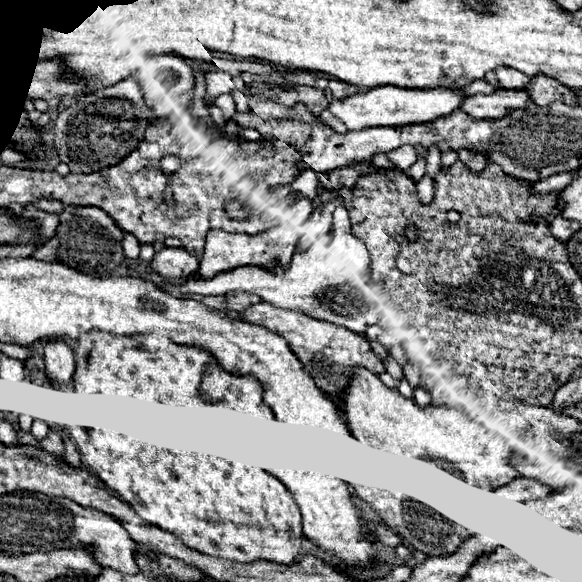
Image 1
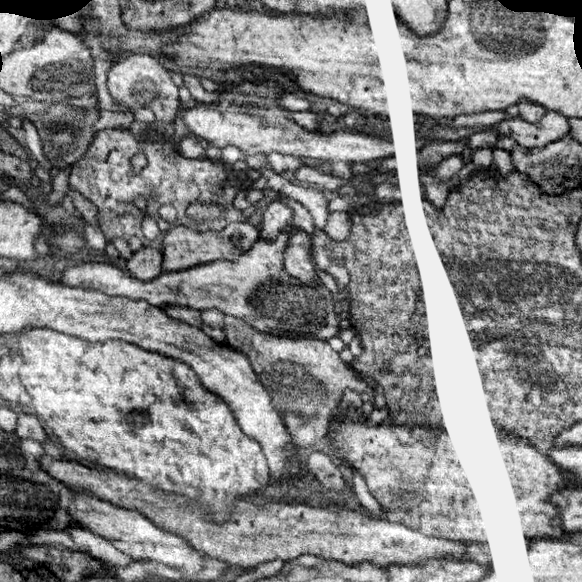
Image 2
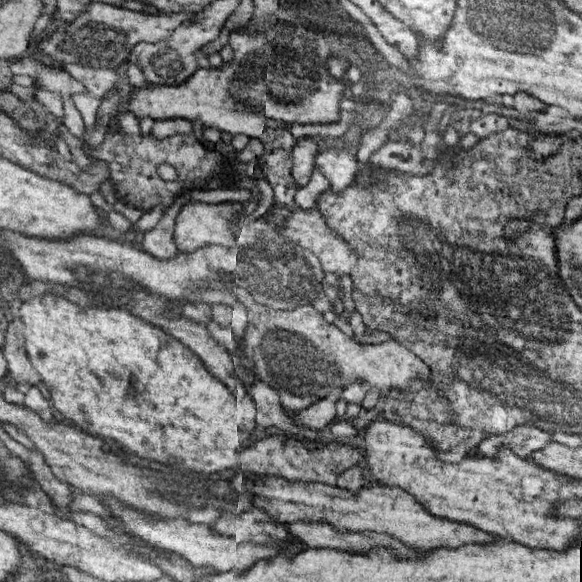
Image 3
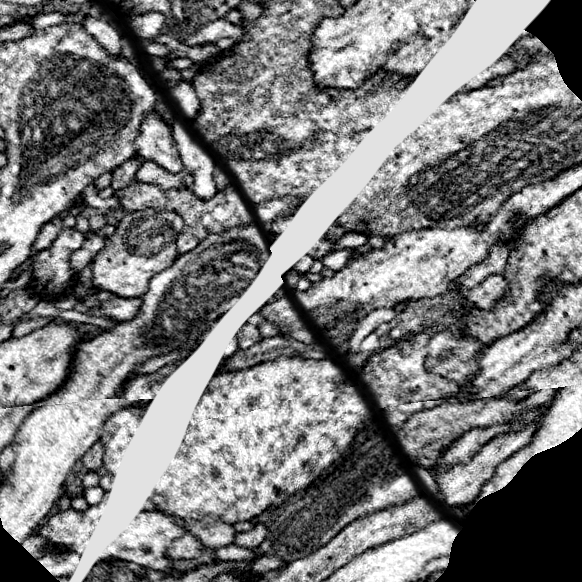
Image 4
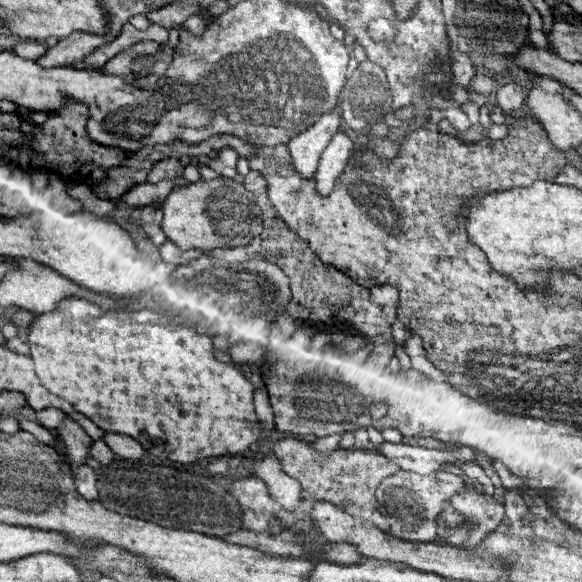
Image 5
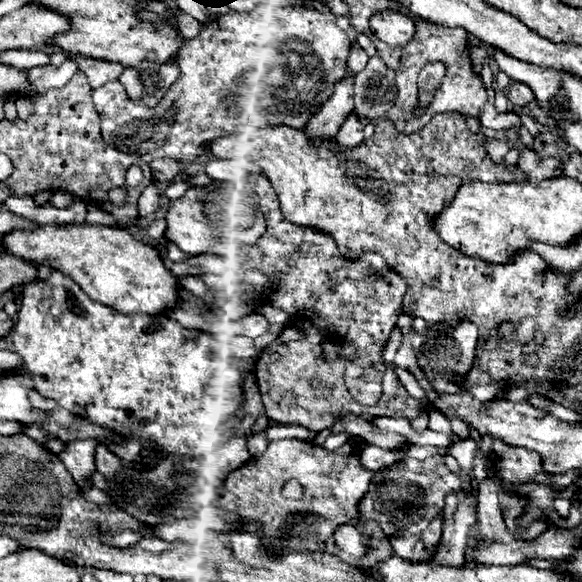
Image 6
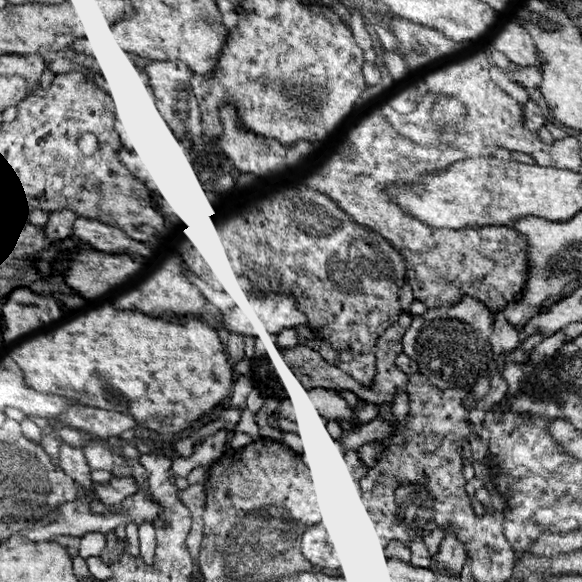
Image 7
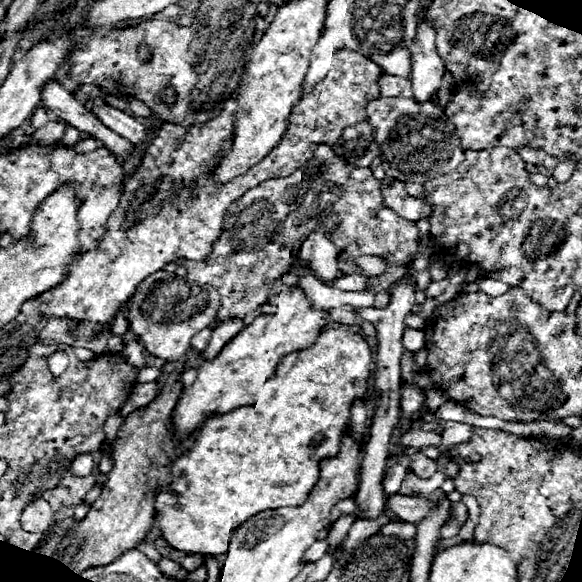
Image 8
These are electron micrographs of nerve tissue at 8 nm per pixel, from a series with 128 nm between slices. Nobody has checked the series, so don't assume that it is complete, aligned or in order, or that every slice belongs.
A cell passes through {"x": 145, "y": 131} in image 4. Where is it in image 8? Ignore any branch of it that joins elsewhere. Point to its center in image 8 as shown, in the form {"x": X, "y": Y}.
{"x": 57, "y": 100}

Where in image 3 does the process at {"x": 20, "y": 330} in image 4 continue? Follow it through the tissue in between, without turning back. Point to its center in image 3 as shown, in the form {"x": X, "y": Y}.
{"x": 120, "y": 222}

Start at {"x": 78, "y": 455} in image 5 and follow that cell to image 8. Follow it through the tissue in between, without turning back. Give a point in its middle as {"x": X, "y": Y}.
{"x": 413, "y": 508}

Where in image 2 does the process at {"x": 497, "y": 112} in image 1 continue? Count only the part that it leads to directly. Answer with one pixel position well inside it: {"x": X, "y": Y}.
{"x": 553, "y": 125}

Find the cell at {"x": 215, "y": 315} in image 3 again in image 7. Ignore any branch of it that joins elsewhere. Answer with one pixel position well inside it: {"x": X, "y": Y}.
{"x": 235, "y": 349}

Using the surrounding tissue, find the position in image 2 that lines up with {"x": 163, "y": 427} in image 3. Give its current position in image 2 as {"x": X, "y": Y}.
{"x": 172, "y": 445}

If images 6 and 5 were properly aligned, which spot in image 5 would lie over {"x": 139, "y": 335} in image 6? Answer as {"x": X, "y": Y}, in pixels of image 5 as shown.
{"x": 148, "y": 333}

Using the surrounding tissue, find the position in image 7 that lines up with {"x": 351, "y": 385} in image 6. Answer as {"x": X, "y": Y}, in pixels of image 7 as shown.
{"x": 352, "y": 380}

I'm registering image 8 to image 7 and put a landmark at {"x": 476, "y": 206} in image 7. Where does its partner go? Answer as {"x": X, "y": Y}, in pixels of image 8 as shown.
{"x": 294, "y": 87}

